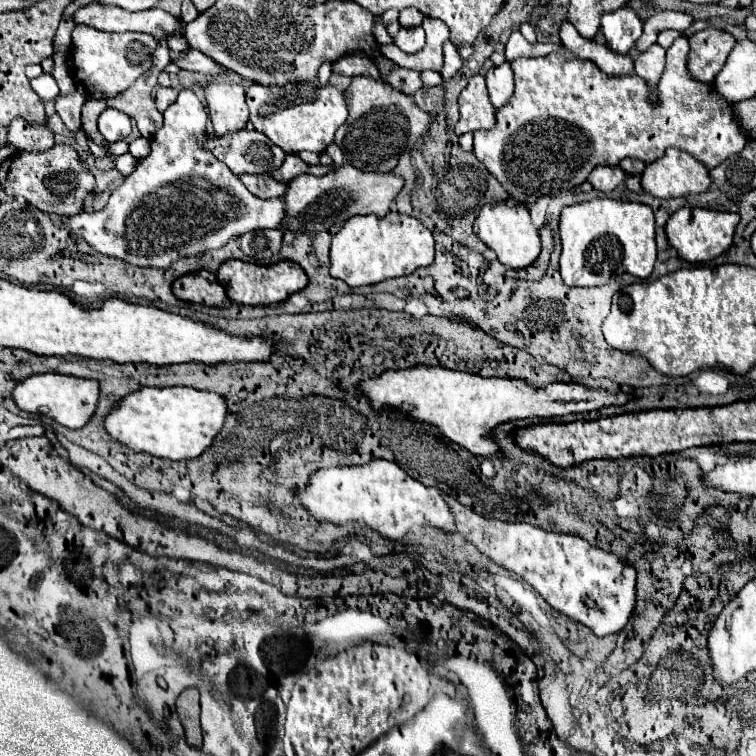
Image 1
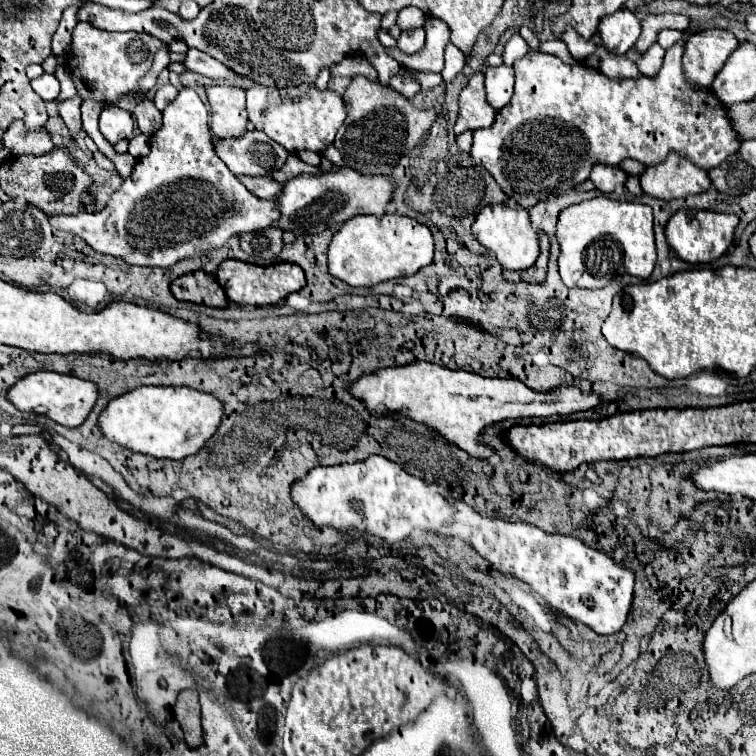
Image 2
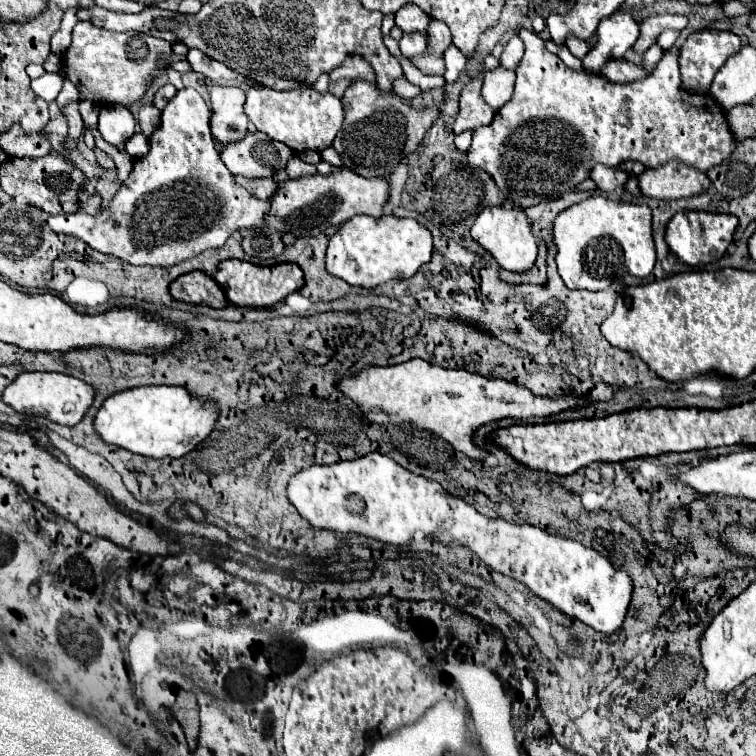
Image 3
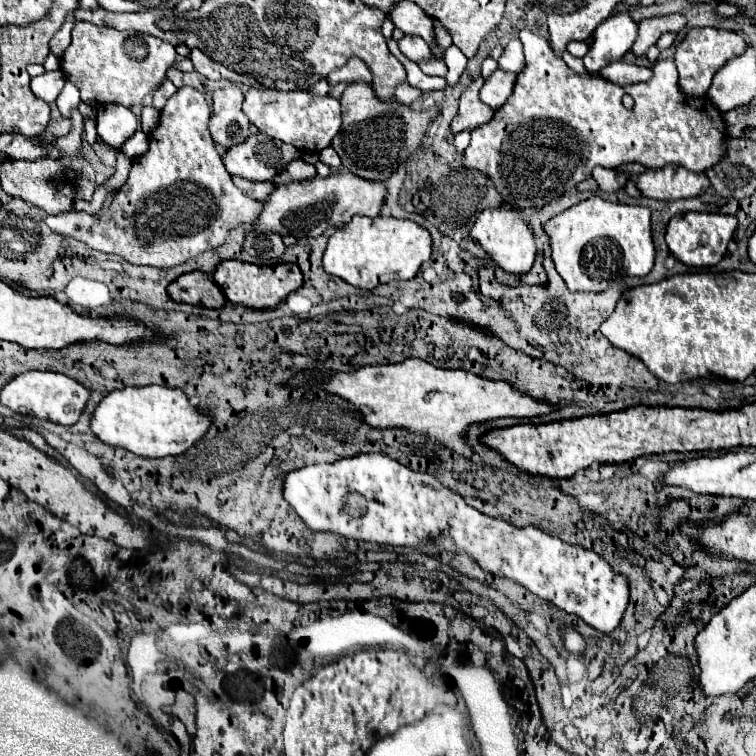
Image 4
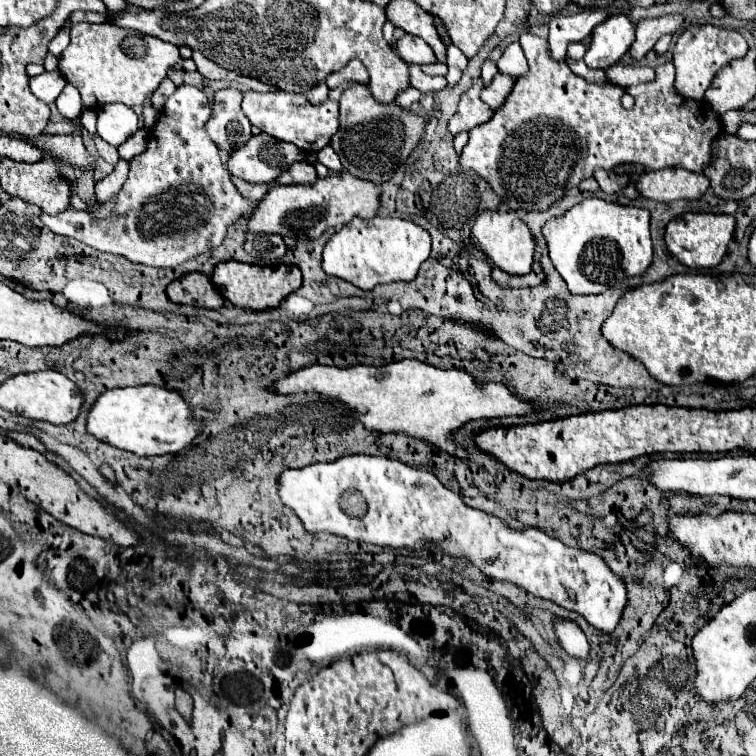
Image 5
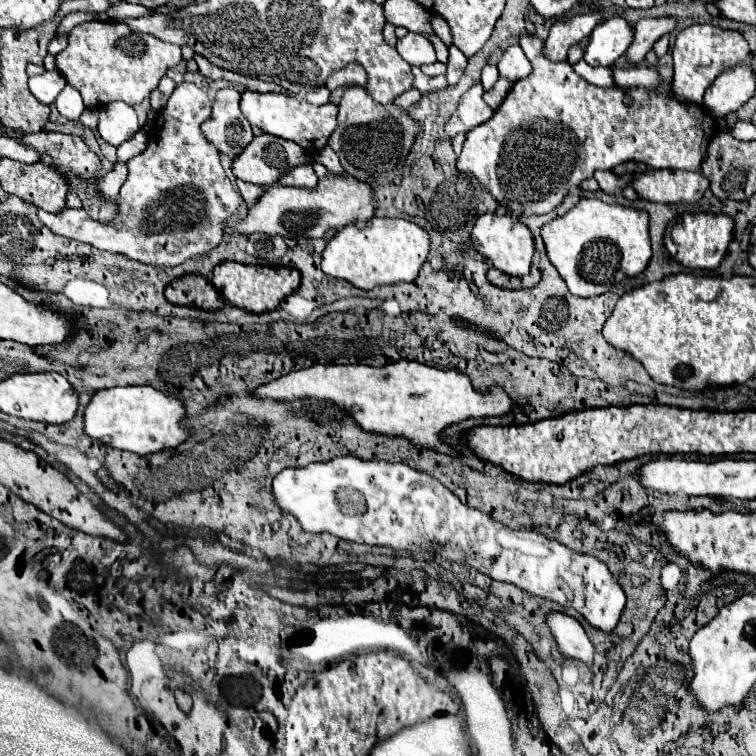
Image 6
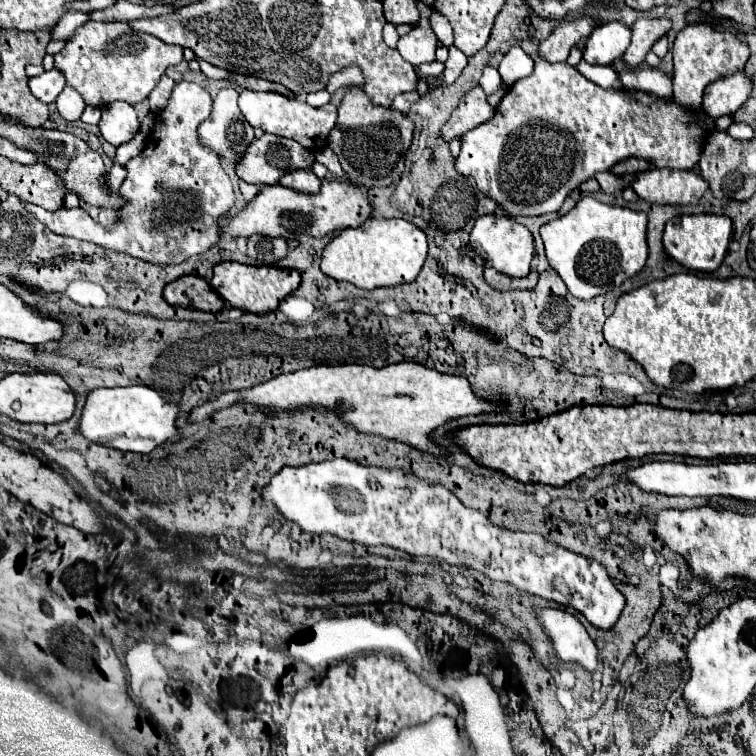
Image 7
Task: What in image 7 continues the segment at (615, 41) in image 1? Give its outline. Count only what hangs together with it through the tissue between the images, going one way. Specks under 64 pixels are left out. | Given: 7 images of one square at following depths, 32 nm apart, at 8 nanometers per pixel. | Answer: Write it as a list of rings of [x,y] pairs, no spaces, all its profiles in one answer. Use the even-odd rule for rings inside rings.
[[[620,20],[598,24],[586,42],[584,60],[588,64],[610,66],[614,60],[622,58],[630,44],[630,36],[632,30]]]

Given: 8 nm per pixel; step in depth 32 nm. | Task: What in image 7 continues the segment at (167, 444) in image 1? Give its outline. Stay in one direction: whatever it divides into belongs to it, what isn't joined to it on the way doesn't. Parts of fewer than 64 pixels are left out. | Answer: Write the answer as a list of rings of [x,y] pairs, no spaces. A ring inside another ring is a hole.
[[[150,386],[98,388],[90,392],[88,402],[82,410],[80,434],[108,448],[150,454],[154,448],[162,444],[176,444],[180,440],[180,432],[176,428],[178,414],[180,406],[176,402],[164,400]]]

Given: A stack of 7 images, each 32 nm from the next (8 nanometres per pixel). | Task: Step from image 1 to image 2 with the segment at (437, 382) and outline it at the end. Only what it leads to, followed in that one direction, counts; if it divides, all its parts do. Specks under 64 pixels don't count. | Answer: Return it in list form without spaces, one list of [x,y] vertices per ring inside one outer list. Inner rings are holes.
[[[414,362],[402,368],[382,368],[370,376],[358,378],[350,392],[354,398],[364,400],[372,416],[386,412],[398,412],[420,424],[426,424],[446,436],[448,442],[456,444],[474,458],[492,456],[492,446],[480,440],[480,432],[502,420],[516,420],[526,416],[568,416],[572,412],[590,410],[602,404],[598,394],[586,394],[578,386],[556,386],[548,392],[534,392],[520,380],[510,378],[482,378],[480,374],[450,370],[444,366]]]

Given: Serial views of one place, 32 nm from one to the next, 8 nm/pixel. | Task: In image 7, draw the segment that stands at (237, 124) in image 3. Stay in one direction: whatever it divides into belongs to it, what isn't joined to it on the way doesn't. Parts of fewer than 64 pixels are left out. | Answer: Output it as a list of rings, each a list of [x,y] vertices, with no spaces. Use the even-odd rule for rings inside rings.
[[[224,88],[216,94],[212,114],[200,124],[198,132],[202,142],[216,150],[218,156],[232,164],[242,158],[254,140],[254,130],[238,108],[238,92],[234,88]]]

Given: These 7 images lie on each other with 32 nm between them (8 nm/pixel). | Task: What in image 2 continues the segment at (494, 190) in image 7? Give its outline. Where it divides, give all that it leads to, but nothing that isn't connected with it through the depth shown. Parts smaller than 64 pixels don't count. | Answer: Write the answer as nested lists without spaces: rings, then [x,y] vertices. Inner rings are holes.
[[[522,26],[522,28],[520,28],[520,34],[522,34],[522,38],[524,38],[528,44],[532,44],[532,54],[528,54],[528,56],[524,56],[524,58],[520,58],[520,60],[514,62],[514,66],[512,66],[514,72],[516,72],[514,96],[512,96],[510,104],[506,104],[504,108],[498,110],[496,122],[494,122],[492,128],[474,130],[474,144],[472,144],[472,152],[470,152],[472,158],[474,158],[474,162],[476,162],[476,164],[482,164],[482,166],[494,176],[494,180],[502,186],[502,190],[504,190],[510,198],[514,198],[520,206],[530,208],[530,206],[538,204],[540,200],[548,198],[550,194],[552,194],[552,196],[558,196],[558,194],[562,194],[562,192],[566,192],[566,190],[570,190],[570,188],[582,184],[582,182],[590,176],[590,170],[592,170],[594,164],[618,166],[622,160],[632,158],[632,160],[640,160],[640,162],[646,164],[646,166],[652,166],[652,164],[662,162],[670,152],[678,152],[678,154],[682,152],[682,154],[688,156],[692,162],[696,162],[700,168],[710,170],[710,168],[716,168],[720,162],[724,162],[730,154],[734,154],[736,150],[740,150],[742,138],[738,136],[738,132],[736,132],[734,126],[732,126],[732,120],[730,120],[730,116],[728,116],[728,108],[726,108],[724,104],[720,104],[720,100],[716,100],[716,94],[714,94],[710,88],[702,88],[702,86],[696,86],[696,84],[692,84],[692,82],[686,80],[686,76],[684,76],[684,72],[682,72],[682,54],[684,54],[684,44],[686,44],[684,40],[678,40],[672,48],[666,50],[664,66],[662,66],[662,70],[660,70],[660,74],[658,74],[656,78],[650,78],[650,80],[648,80],[648,78],[638,76],[638,78],[612,80],[612,78],[604,76],[600,70],[588,68],[588,64],[584,64],[584,62],[578,62],[578,64],[564,64],[558,56],[536,52],[536,46],[540,44],[540,40],[538,40],[538,36],[534,34],[532,28]]]

